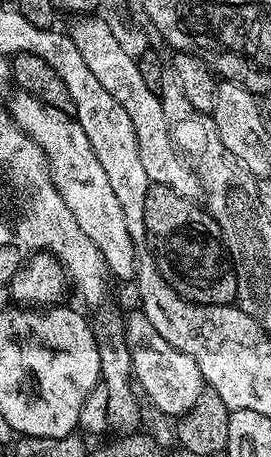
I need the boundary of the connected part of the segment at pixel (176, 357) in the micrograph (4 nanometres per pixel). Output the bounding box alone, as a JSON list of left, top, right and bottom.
[126,309,204,417]

